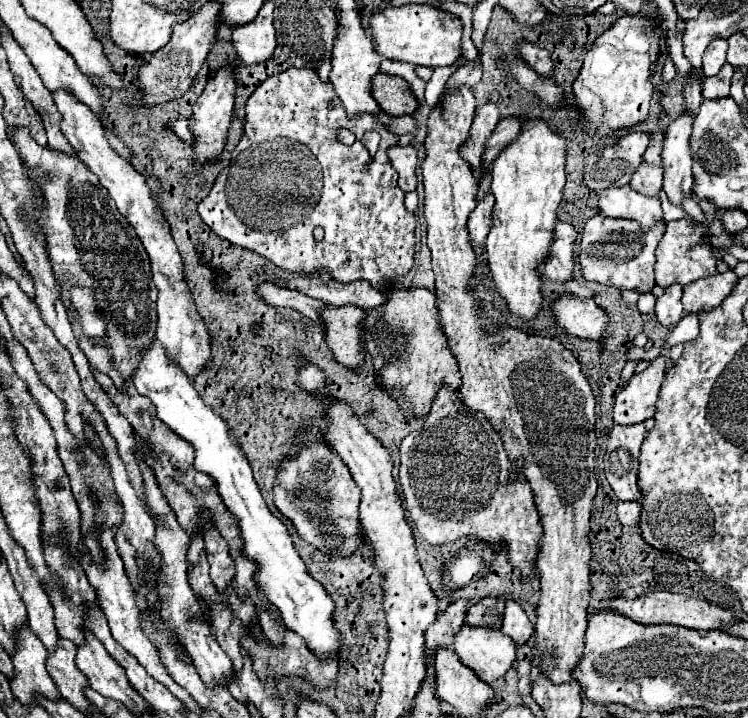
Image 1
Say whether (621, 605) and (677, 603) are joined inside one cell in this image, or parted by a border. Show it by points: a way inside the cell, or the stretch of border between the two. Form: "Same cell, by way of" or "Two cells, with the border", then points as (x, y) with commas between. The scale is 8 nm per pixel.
Same cell, by way of (630, 613)

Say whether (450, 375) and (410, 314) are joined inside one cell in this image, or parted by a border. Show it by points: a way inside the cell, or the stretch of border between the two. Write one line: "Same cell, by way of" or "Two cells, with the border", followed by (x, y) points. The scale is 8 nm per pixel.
Same cell, by way of (436, 359)

